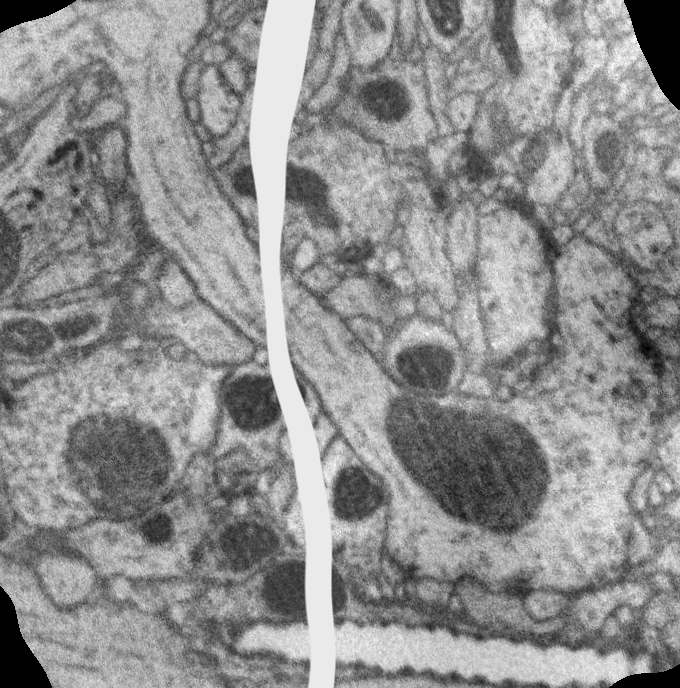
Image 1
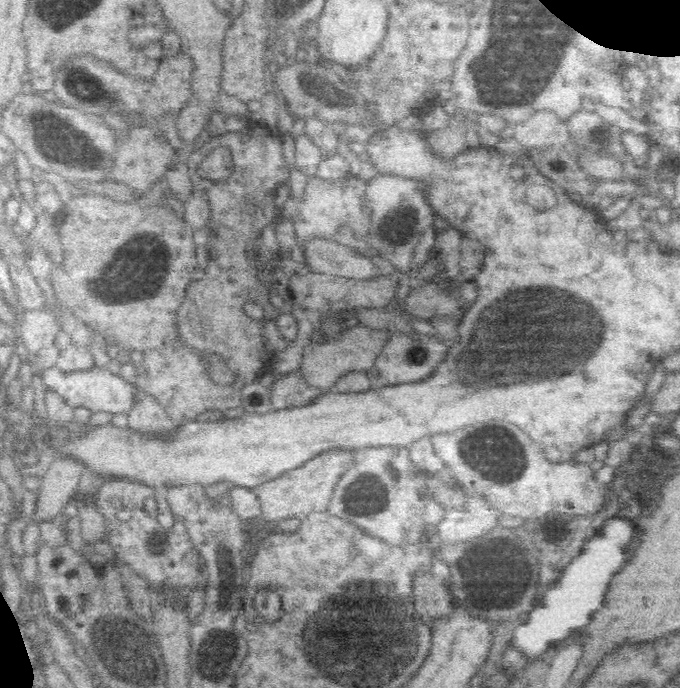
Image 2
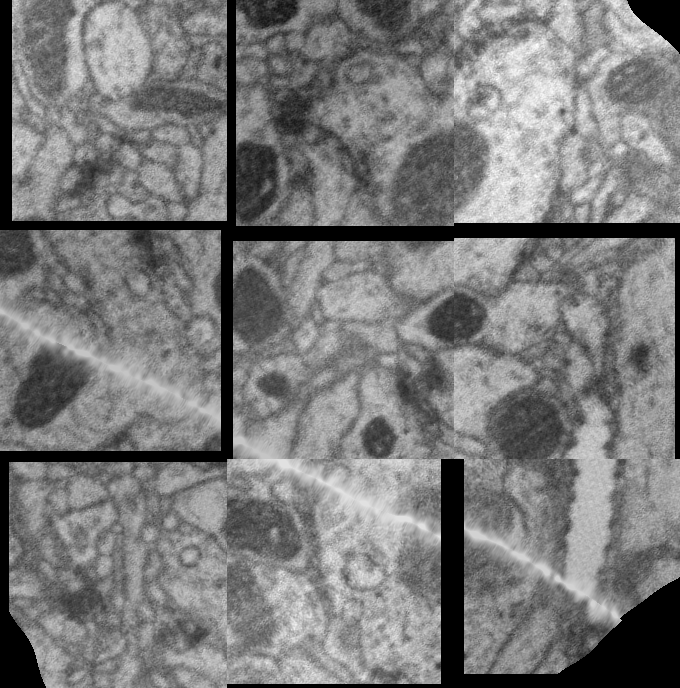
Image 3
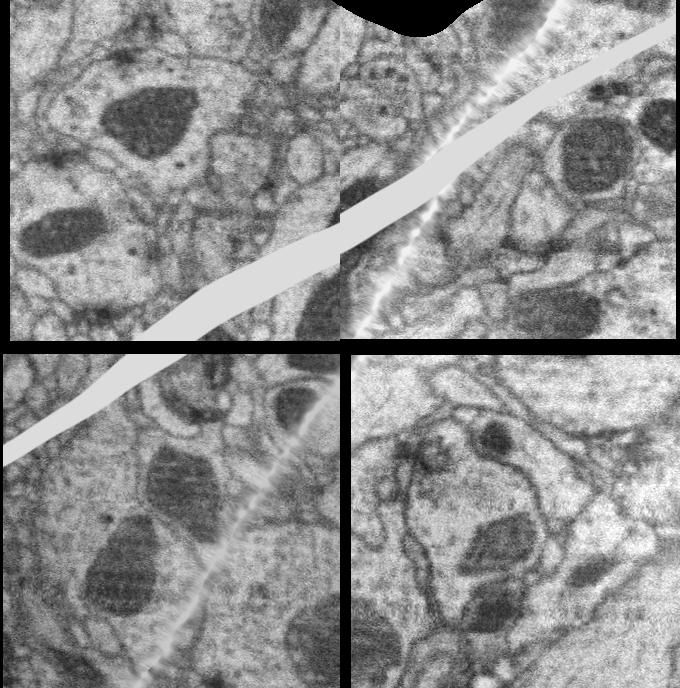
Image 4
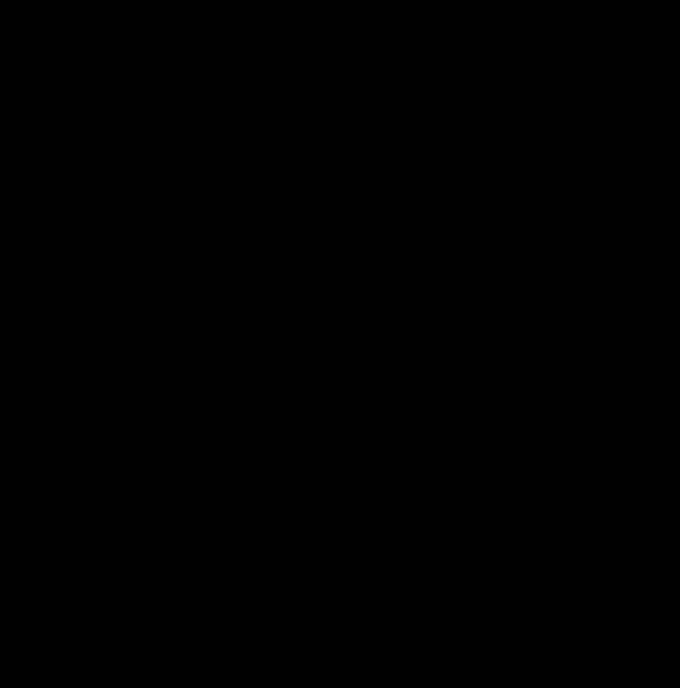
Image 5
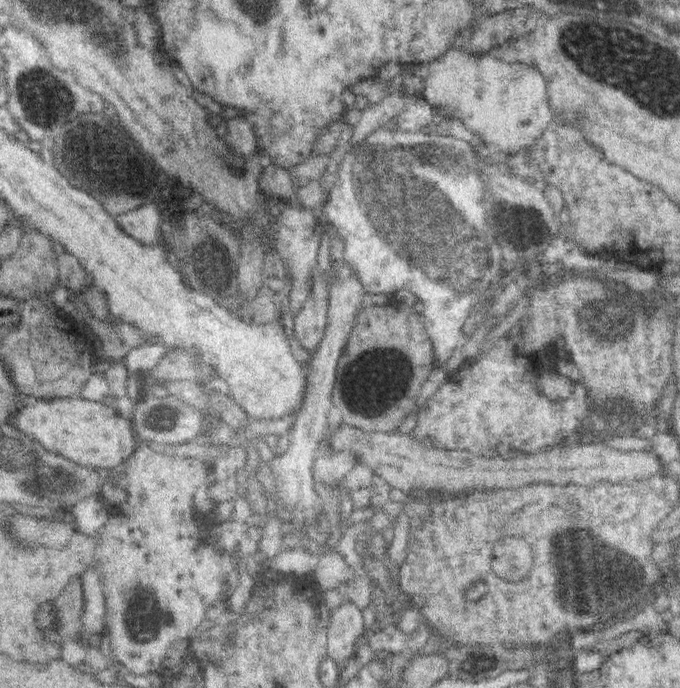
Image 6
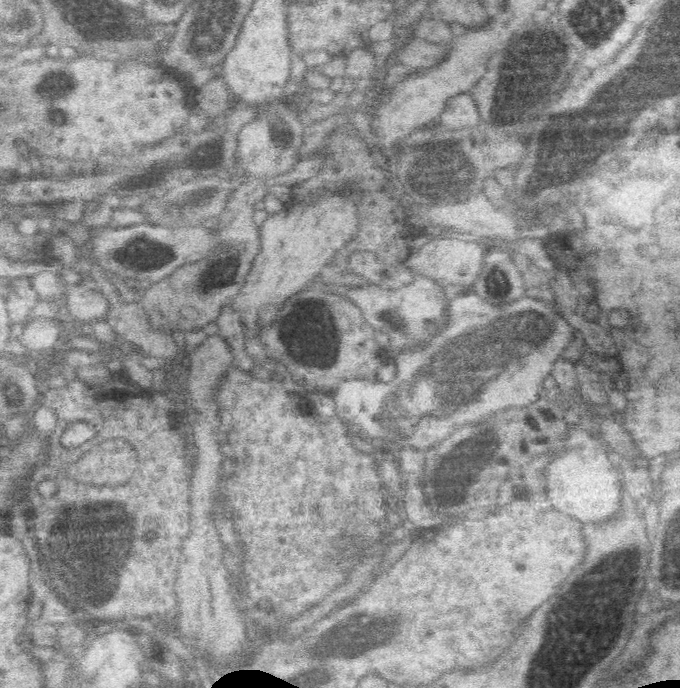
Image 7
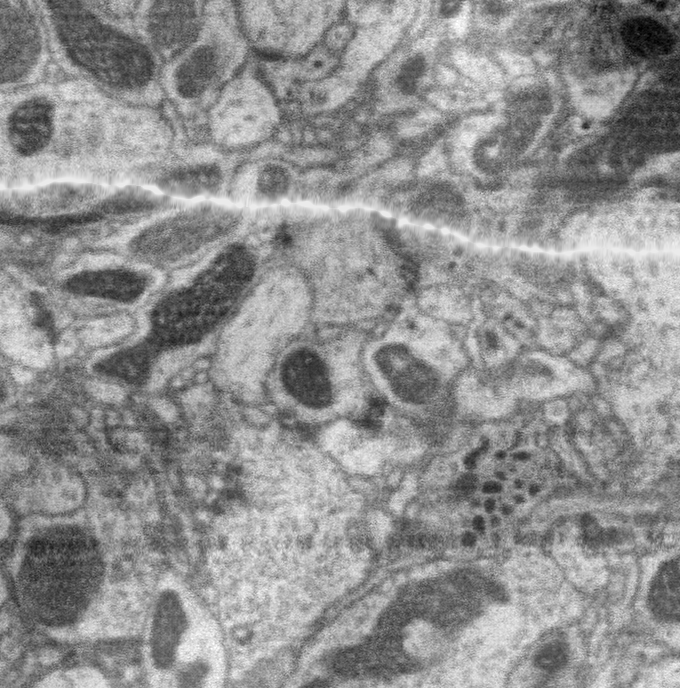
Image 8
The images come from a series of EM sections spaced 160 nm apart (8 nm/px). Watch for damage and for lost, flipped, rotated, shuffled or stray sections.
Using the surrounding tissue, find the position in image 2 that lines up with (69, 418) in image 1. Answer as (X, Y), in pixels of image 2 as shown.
(304, 652)

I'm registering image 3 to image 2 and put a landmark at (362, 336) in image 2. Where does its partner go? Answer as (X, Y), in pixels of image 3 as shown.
(287, 302)

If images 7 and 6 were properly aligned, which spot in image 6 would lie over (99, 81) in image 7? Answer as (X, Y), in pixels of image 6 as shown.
(135, 595)

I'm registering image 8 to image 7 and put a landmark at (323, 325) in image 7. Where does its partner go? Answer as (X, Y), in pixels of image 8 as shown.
(314, 361)

